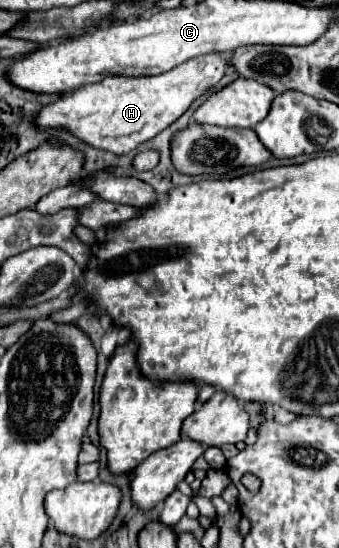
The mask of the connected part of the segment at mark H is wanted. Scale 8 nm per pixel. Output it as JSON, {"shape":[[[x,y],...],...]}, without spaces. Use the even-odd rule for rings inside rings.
{"shape":[[[209,52],[155,76],[107,76],[103,82],[81,86],[45,106],[37,116],[41,128],[67,128],[83,142],[125,154],[173,124],[205,90],[213,88],[231,66],[231,54]]]}

